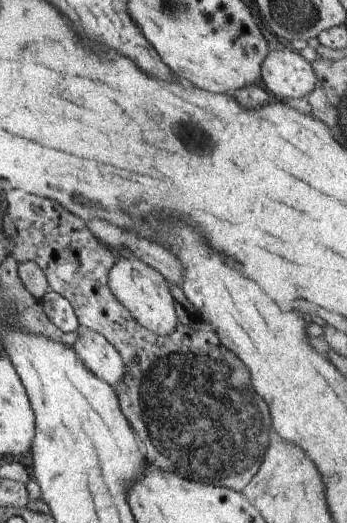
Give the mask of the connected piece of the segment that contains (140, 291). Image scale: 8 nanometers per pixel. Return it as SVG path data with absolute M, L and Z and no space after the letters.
M137 257L118 260L110 270L109 288L116 299L133 315L143 328L155 334L170 334L179 324L175 312L175 299L171 296L168 280Z

